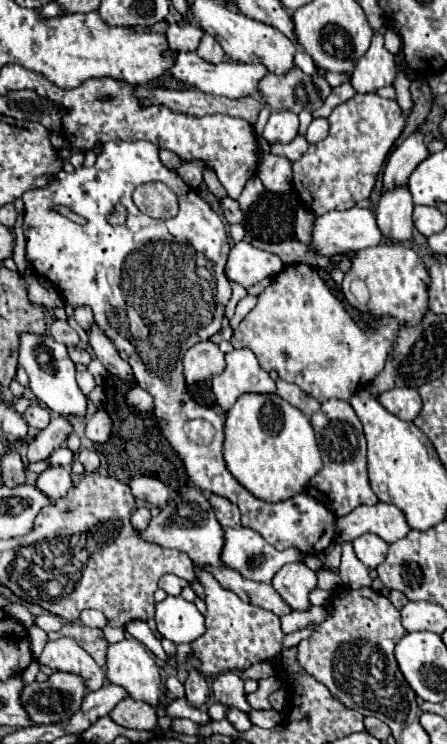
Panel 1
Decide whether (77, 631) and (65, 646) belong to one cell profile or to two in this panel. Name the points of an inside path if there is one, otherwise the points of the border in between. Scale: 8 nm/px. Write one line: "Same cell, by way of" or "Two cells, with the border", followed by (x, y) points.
Two cells, with the border (65, 636), (75, 638), (79, 646), (87, 654), (90, 654), (91, 658), (101, 668), (105, 669)

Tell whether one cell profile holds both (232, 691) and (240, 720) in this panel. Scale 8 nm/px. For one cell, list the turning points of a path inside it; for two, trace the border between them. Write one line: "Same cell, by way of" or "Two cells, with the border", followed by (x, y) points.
Two cells, with the border (225, 706), (235, 706), (235, 708), (242, 710), (243, 712), (245, 712), (245, 714), (250, 715)

